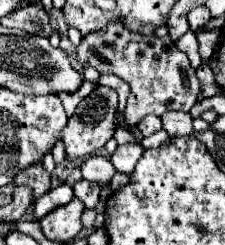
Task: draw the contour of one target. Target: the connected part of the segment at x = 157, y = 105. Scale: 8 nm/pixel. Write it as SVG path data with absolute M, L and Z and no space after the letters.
M109 24L105 32L93 32L81 40L77 46L77 56L81 64L91 64L101 74L117 74L131 86L131 96L125 106L127 124L137 126L147 114L161 116L169 110L189 112L197 102L201 92L201 82L195 74L185 52L181 52L169 36L141 36L129 32L123 24Z

